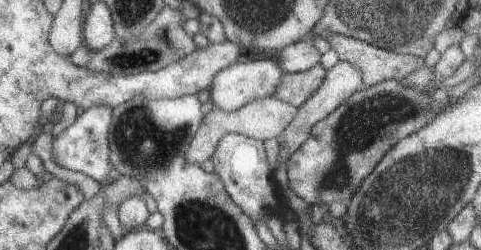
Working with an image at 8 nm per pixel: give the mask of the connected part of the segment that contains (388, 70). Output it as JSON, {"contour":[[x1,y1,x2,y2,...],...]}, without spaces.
{"contour":[[333,33,328,39,332,50,339,53,340,60,361,69,364,89,387,79,402,80,405,75,424,66,424,57,385,51,353,37]]}

